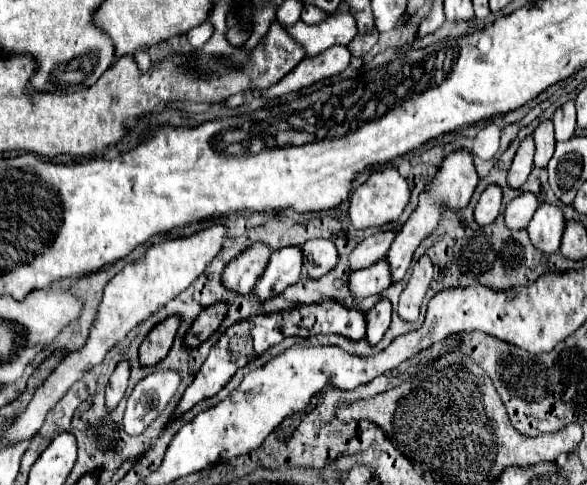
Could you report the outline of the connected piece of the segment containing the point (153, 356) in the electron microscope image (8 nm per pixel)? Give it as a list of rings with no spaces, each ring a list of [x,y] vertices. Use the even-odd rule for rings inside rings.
[[[168,317],[146,335],[146,339],[140,345],[140,363],[142,365],[156,365],[158,361],[162,361],[168,355],[180,323],[182,323],[180,317]]]

